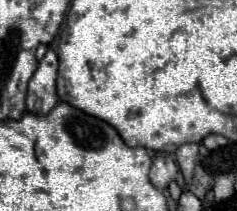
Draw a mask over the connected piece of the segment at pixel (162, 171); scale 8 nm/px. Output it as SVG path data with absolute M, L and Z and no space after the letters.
M157 155L157 157L153 159L151 171L149 171L149 179L151 179L151 183L153 183L157 189L163 191L163 189L167 189L169 181L175 179L177 171L179 171L179 167L177 167L177 163L175 163L171 157L161 157L161 155Z

